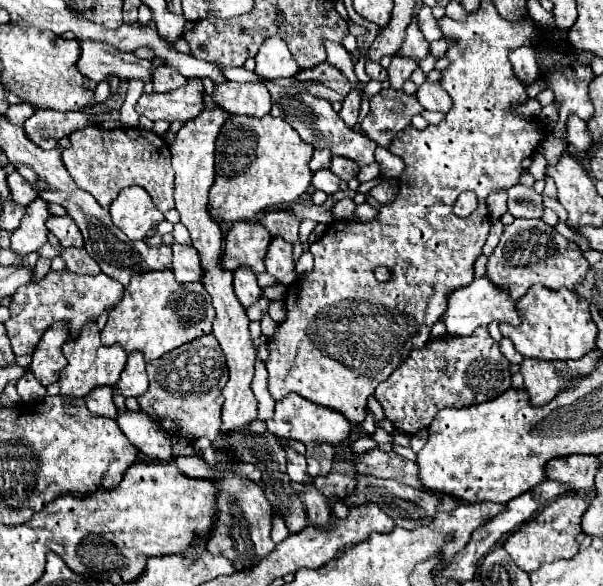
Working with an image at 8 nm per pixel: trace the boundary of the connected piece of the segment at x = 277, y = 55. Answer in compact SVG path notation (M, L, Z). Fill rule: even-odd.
M271 36L269 40L265 40L261 44L255 60L257 60L257 70L255 72L261 78L267 78L267 80L293 78L293 76L297 76L299 72L305 70L295 62L287 44L283 40L279 40L279 36Z

